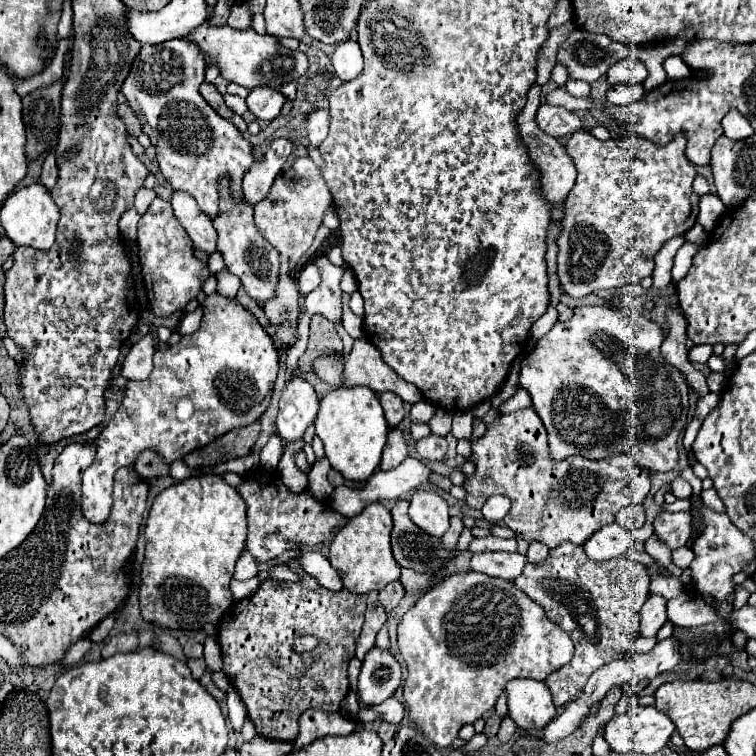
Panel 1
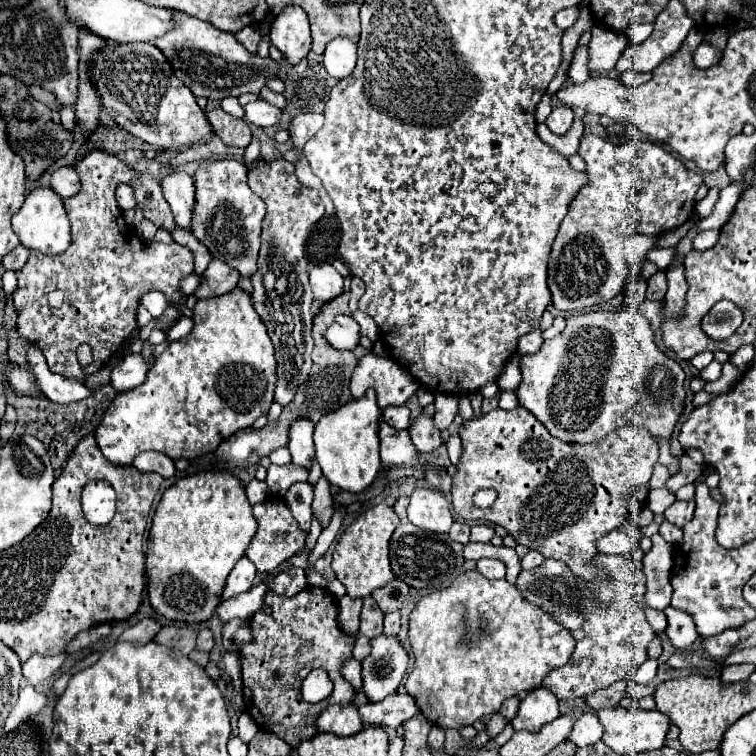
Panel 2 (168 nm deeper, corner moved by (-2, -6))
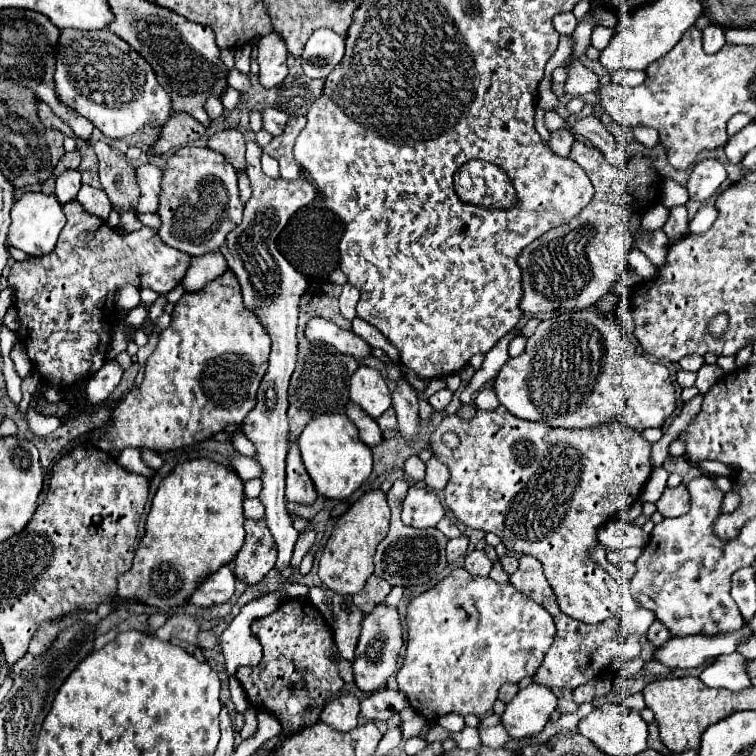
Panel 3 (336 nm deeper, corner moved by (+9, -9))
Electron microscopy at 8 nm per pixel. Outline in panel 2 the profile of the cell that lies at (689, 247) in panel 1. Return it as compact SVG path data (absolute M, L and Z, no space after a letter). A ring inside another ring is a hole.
M713 229L711 231L703 231L701 235L697 235L693 239L693 249L695 251L707 251L717 243L717 239L719 239L719 231L713 231Z

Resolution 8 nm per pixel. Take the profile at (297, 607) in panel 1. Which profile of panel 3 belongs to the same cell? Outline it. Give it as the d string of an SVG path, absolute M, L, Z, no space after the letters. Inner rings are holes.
M288 598L270 616L254 620L252 634L262 640L262 662L258 666L240 666L236 672L252 706L270 710L292 734L318 722L324 704L344 686L336 668L332 630L322 614L308 598Z

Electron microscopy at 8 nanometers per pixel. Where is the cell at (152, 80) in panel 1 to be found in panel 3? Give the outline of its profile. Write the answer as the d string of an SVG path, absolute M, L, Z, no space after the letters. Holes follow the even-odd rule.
M60 30L60 38L56 44L56 96L60 102L88 118L96 128L102 130L104 136L120 140L136 130L150 126L160 128L168 116L170 116L170 96L164 92L164 88L154 78L154 72L150 64L136 52L132 46L128 46L122 38L118 38L110 30Z

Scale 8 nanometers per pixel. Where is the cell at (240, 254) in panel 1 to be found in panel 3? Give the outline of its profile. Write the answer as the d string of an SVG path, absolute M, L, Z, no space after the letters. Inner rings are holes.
M184 146L168 158L162 174L160 210L156 212L162 220L158 230L160 240L190 256L202 256L206 252L220 250L232 226L240 224L244 210L244 202L238 196L236 170L220 152Z

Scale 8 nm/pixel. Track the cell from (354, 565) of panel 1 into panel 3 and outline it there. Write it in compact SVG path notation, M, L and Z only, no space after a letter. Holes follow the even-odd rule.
M370 490L364 496L360 496L334 524L332 536L326 542L322 556L320 556L320 568L318 576L330 590L346 596L356 594L364 588L368 576L374 572L372 556L376 552L376 546L386 538L388 534L388 522L390 522L390 508L386 502L386 492Z

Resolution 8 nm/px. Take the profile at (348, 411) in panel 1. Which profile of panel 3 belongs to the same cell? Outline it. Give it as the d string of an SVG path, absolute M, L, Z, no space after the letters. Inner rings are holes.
M324 414L314 418L300 434L298 446L314 488L324 498L348 498L372 472L372 450L358 438L358 430L346 414Z

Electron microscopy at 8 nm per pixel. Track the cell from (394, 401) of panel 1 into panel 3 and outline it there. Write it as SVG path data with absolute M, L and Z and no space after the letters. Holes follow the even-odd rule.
M388 408L378 420L378 426L382 430L382 436L388 440L388 438L394 438L398 434L398 420L396 420L396 414L392 408Z

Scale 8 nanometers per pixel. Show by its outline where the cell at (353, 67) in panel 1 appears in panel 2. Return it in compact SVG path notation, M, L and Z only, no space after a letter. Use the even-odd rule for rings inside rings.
M333 39L323 53L323 65L331 77L345 79L357 65L357 43L353 39Z

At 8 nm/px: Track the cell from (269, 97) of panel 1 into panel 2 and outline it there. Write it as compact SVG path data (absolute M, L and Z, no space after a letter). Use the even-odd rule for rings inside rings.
M259 97L257 101L245 105L245 119L257 127L267 129L267 127L277 125L277 121L281 119L281 111L275 105L271 105Z

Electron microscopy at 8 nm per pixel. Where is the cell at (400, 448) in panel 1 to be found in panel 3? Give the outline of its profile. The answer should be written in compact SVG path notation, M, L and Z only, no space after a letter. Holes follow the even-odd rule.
M348 402L346 404L346 416L352 420L352 424L356 424L358 432L360 432L360 438L372 448L376 446L380 440L382 440L382 434L380 434L380 428L376 426L376 420L370 418L368 414L364 414L364 410L360 410L360 406L356 406L354 402Z

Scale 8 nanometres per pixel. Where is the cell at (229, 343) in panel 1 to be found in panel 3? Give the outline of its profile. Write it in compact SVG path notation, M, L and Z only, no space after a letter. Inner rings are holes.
M226 270L202 290L186 292L174 304L172 322L160 334L158 346L146 362L146 374L140 390L128 392L124 400L118 402L108 426L100 428L106 432L104 438L94 444L104 452L110 452L110 446L118 446L118 450L124 450L126 446L146 446L150 450L162 452L208 440L230 424L240 426L256 404L256 390L262 376L266 374L268 354L270 338L264 326L260 326L260 320L242 304L242 292L236 276Z

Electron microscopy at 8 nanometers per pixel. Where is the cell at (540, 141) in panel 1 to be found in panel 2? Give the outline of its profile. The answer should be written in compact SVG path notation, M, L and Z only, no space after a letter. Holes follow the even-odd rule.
M575 119L573 127L561 135L561 137L555 137L545 123L539 123L537 125L537 135L543 139L543 143L547 143L549 147L553 147L557 153L561 153L563 157L571 157L577 153L577 147L579 147L579 139L583 135L583 121L581 119Z

